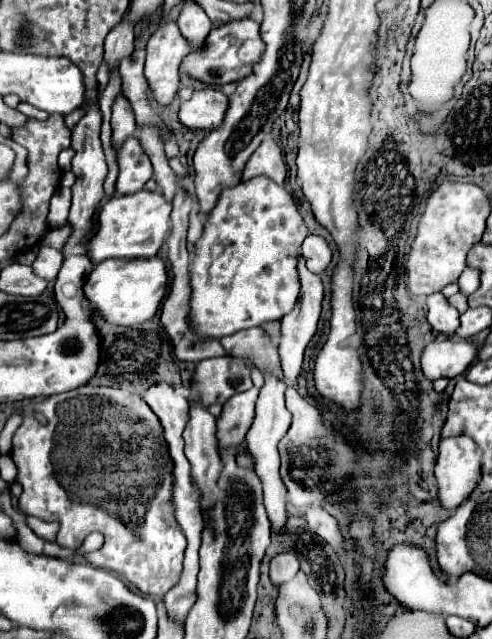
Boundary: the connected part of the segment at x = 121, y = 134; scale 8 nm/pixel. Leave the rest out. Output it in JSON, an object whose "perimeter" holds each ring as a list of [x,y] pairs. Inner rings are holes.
{"perimeter":[[[119,95],[113,103],[113,117],[111,117],[111,129],[113,129],[113,135],[111,135],[111,143],[113,143],[113,149],[119,151],[121,145],[133,135],[137,123],[135,123],[135,115],[133,115],[133,109],[129,105],[129,101]]]}

